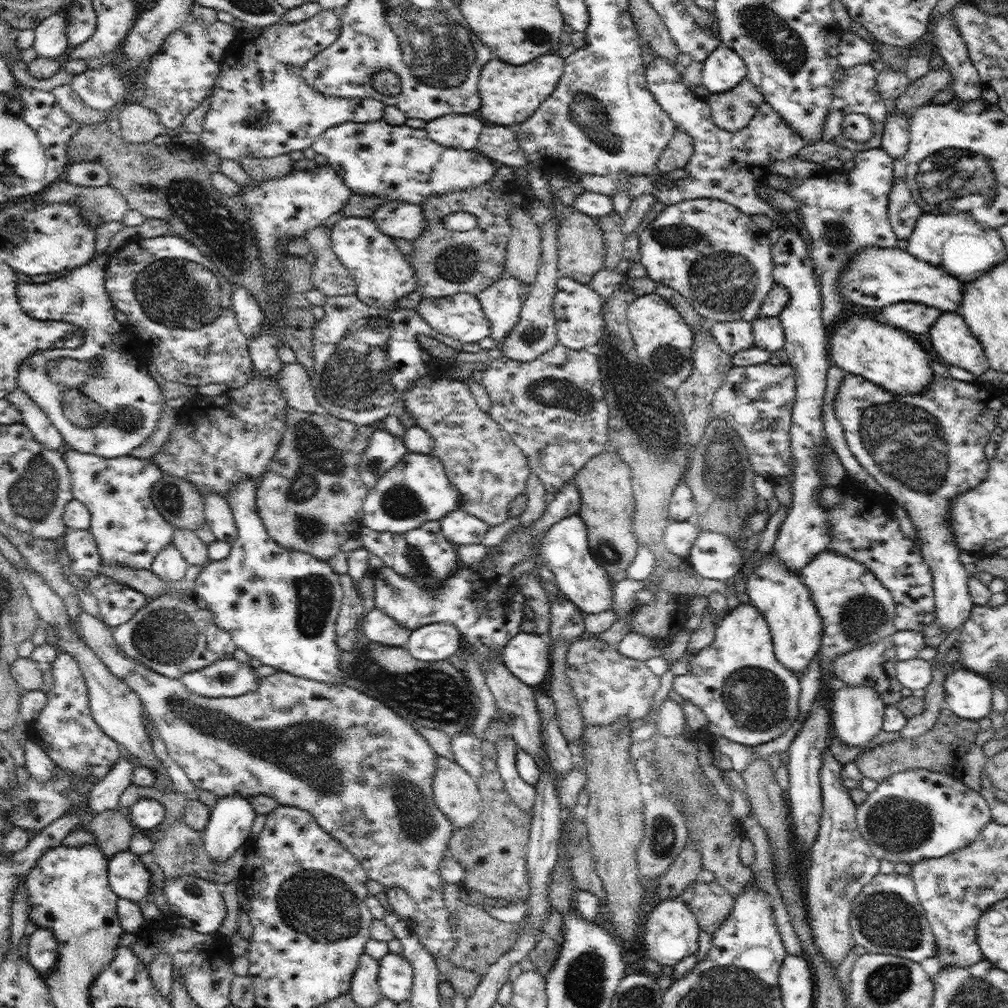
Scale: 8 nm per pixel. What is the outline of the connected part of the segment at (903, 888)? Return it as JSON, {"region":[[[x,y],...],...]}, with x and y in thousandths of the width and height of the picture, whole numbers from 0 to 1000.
{"region":[[[871,865],[845,893],[842,918],[848,937],[859,940],[861,945],[894,948],[910,955],[929,945],[929,931],[902,867]]]}

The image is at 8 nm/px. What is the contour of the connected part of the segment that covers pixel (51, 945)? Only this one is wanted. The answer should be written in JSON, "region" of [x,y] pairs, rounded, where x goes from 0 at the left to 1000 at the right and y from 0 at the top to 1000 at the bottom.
{"region":[[[38,920],[28,929],[27,949],[40,966],[50,968],[52,958],[58,954],[58,934],[54,924],[46,920]]]}

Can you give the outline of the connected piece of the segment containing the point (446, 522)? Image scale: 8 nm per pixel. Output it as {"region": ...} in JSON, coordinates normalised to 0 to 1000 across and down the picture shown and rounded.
{"region":[[[455,504],[444,508],[436,517],[438,529],[451,542],[478,539],[485,525],[482,517]]]}

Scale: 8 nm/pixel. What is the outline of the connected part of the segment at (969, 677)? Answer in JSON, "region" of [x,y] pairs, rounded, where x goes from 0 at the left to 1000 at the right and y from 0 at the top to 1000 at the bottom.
{"region":[[[947,662],[937,673],[938,701],[952,712],[970,715],[985,705],[985,685],[980,671]]]}

